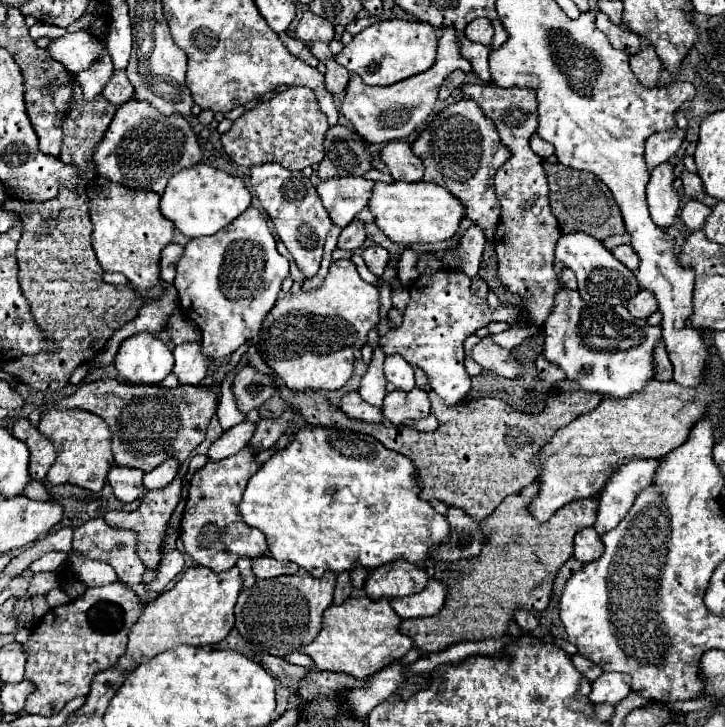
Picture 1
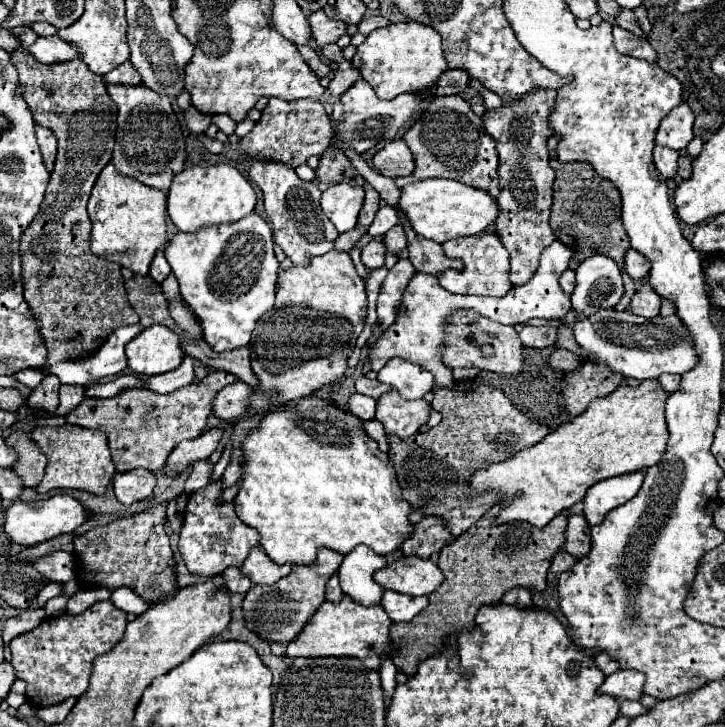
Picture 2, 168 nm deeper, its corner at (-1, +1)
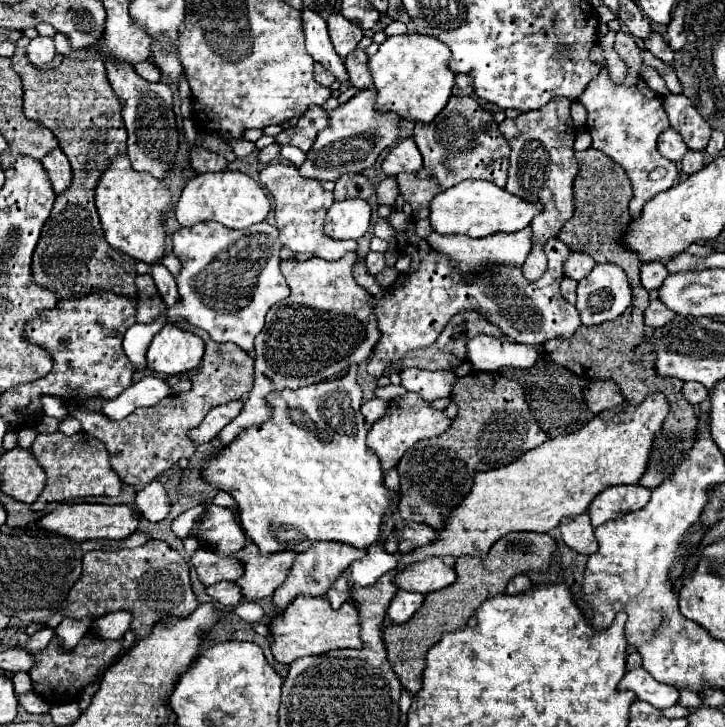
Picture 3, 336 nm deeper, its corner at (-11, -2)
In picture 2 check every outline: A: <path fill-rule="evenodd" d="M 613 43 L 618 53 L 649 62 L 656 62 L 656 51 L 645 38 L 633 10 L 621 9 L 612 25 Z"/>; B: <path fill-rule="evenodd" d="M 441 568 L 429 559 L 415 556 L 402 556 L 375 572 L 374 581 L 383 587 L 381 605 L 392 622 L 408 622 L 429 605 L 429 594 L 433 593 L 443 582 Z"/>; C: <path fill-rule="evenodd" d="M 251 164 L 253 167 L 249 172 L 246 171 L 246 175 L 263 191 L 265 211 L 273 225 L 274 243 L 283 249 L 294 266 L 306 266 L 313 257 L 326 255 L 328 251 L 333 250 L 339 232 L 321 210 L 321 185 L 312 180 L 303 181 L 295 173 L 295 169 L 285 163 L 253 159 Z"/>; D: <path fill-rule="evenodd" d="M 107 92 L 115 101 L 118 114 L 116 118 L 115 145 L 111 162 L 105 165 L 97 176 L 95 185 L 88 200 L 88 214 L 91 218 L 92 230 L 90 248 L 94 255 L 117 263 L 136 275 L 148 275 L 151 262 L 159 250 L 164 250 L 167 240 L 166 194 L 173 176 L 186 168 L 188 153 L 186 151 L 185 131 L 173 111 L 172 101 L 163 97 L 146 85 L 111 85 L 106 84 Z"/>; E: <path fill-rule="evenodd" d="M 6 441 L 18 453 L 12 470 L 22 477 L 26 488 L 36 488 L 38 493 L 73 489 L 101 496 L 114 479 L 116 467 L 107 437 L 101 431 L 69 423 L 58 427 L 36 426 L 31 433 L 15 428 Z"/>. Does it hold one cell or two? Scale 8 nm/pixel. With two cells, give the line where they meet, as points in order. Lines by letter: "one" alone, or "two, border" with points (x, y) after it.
A: two, border (615, 24), (630, 31), (644, 38)
B: two, border (384, 590), (390, 589), (404, 594), (424, 594), (427, 596)
C: one
D: two, border (111, 162), (114, 168), (122, 174), (135, 178), (153, 188), (158, 188), (165, 194)
E: two, border (30, 433), (29, 435), (32, 440), (47, 459), (44, 473), (35, 485), (36, 487)

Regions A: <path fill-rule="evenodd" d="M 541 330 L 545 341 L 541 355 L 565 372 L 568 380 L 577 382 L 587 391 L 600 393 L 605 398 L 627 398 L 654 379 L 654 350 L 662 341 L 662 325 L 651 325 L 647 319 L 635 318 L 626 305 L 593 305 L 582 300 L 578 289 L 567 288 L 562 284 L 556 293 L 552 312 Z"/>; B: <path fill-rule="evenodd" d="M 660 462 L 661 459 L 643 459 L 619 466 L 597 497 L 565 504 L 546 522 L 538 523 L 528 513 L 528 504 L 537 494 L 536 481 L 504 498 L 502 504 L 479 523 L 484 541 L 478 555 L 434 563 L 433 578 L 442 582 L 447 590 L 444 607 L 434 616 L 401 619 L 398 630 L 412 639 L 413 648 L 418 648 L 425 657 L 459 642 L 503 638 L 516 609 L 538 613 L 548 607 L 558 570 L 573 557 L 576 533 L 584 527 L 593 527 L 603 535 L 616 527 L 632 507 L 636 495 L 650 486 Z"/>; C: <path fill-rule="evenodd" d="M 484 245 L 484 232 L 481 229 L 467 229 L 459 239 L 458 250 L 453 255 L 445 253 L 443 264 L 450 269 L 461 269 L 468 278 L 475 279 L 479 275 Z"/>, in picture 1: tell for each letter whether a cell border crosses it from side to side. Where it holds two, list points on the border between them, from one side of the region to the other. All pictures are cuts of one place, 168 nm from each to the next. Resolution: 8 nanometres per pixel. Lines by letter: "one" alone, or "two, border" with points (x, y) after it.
A: one
B: two, border (597, 497), (595, 512), (593, 526)
C: one

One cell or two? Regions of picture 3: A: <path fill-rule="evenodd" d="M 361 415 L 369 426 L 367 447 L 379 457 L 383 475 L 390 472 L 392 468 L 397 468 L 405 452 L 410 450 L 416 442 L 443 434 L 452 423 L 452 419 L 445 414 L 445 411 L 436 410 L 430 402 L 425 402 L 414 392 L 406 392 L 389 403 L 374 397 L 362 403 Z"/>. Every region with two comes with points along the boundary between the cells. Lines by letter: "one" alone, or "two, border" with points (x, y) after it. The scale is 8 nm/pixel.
A: two, border (388, 403), (384, 414), (369, 426)

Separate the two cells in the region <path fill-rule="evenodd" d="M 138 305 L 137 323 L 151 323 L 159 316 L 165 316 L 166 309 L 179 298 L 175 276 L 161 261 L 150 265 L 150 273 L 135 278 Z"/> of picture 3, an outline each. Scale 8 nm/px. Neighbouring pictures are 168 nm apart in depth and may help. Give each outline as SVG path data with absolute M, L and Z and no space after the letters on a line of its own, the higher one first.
M161 261L150 265L150 274L155 281L157 291L161 295L163 303L168 307L173 306L179 298L175 276L161 264Z
M151 274L136 276L135 286L137 287L138 298L137 323L151 323L159 316L165 316L168 306L163 303Z

